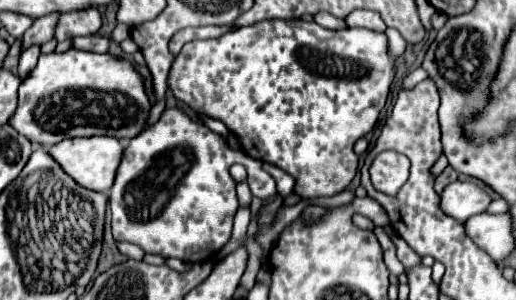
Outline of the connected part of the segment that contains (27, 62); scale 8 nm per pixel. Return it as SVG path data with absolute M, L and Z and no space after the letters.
M38 45L26 49L26 51L20 55L20 65L18 65L18 77L20 77L20 81L24 81L24 79L30 77L30 71L36 67L38 57L40 57L40 47L38 47Z

